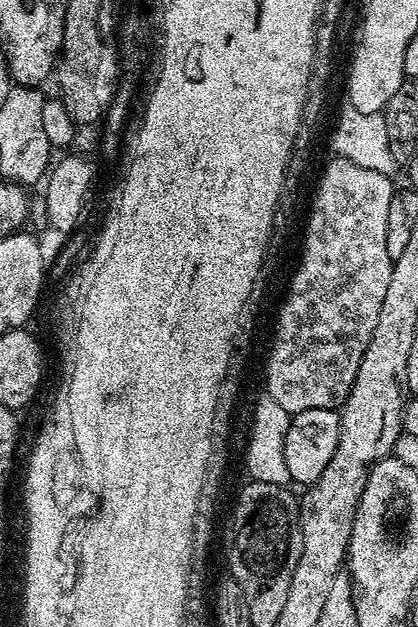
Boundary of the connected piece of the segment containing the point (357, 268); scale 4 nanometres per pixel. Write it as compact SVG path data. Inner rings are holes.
M332 159L320 177L320 186L316 189L316 198L312 201L312 214L307 214L306 228L302 233L302 252L299 258L299 267L291 274L286 285L287 297L284 305L290 313L296 313L296 337L292 341L292 333L284 339L282 333L276 333L278 339L270 339L270 345L296 345L296 413L314 411L315 409L336 409L343 406L352 390L354 379L358 375L358 367L366 347L370 343L370 335L374 327L378 327L378 315L382 311L382 299L386 299L386 291L390 287L390 271L394 258L386 251L386 218L390 216L390 199L394 192L393 178L386 173L378 173L358 167L354 163L343 159Z

